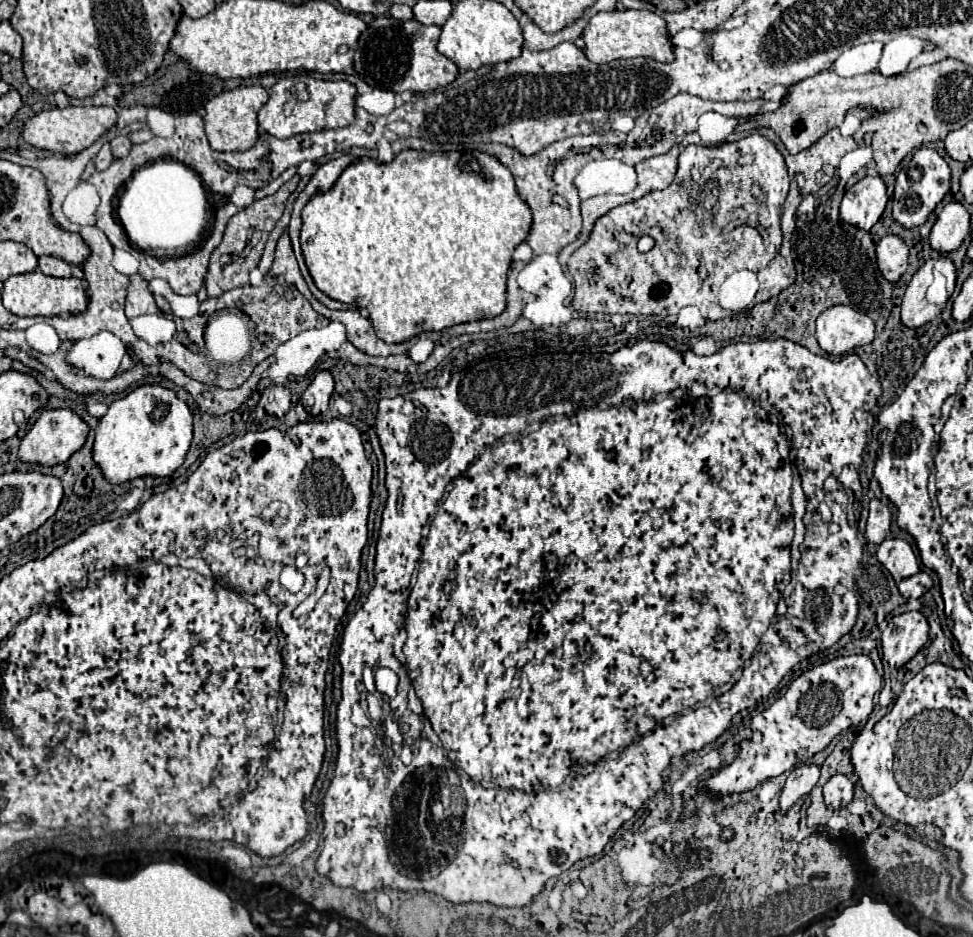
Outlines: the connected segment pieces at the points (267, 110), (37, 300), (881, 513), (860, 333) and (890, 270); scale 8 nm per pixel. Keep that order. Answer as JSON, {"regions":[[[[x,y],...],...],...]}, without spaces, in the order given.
{"regions":[[[[283,76],[269,90],[269,102],[259,110],[259,126],[277,138],[349,126],[355,118],[355,86],[345,80],[315,80],[313,76]]],[[[39,270],[9,276],[3,282],[3,306],[17,316],[59,316],[63,312],[85,312],[87,294],[79,278],[53,278]]],[[[873,498],[869,508],[865,538],[873,544],[881,544],[889,534],[889,526],[891,526],[891,510],[881,500]]],[[[831,306],[817,318],[817,342],[833,356],[871,344],[873,336],[875,322],[867,314],[849,306]]],[[[887,234],[877,244],[877,266],[885,280],[897,282],[901,274],[907,270],[907,244],[893,234]]]]}

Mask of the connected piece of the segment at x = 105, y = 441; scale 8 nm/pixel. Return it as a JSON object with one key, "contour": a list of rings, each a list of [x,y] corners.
{"contour":[[[143,384],[127,396],[111,402],[95,430],[93,460],[111,484],[123,484],[139,476],[169,476],[185,460],[193,438],[193,414],[171,388]]]}

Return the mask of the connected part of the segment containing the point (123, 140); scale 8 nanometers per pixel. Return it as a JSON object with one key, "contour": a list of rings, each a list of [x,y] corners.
{"contour":[[[115,136],[115,138],[111,140],[111,150],[113,150],[113,156],[115,156],[115,158],[121,158],[121,156],[129,154],[129,150],[131,150],[129,138],[127,138],[127,136]]]}

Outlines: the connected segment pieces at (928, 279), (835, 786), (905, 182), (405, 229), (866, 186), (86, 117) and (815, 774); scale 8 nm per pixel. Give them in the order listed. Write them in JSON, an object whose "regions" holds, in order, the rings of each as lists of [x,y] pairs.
{"regions":[[[[927,260],[911,278],[907,292],[903,296],[903,304],[901,304],[901,322],[907,328],[919,328],[927,322],[931,322],[937,314],[939,308],[933,306],[931,302],[927,302],[927,288],[933,282],[933,268],[935,268],[937,260]]],[[[835,774],[823,786],[823,796],[825,796],[825,802],[829,804],[829,808],[837,810],[837,808],[851,802],[851,798],[853,798],[853,782],[845,774]]],[[[921,146],[919,150],[915,150],[911,160],[897,174],[895,192],[893,192],[893,218],[905,228],[915,228],[925,224],[929,214],[949,192],[949,188],[951,188],[951,168],[937,154],[937,150]]],[[[403,150],[389,164],[381,164],[369,156],[363,156],[357,162],[349,164],[327,192],[315,194],[303,208],[301,250],[309,274],[317,284],[317,288],[333,300],[353,304],[357,308],[367,308],[369,320],[377,336],[387,344],[395,344],[395,342],[405,342],[421,332],[443,330],[455,324],[499,316],[505,310],[505,282],[507,282],[507,270],[511,266],[513,250],[519,242],[527,238],[529,228],[531,228],[531,210],[519,198],[515,190],[513,174],[505,164],[497,162],[497,158],[493,158],[491,154],[485,154],[481,150],[451,150],[451,152]]],[[[865,176],[851,186],[841,200],[841,218],[853,226],[869,230],[887,206],[887,188],[879,176]]],[[[67,106],[51,108],[31,116],[21,130],[21,136],[27,144],[51,152],[63,152],[65,156],[77,154],[89,148],[99,136],[103,136],[117,122],[117,114],[109,106]]],[[[801,764],[801,766],[797,766],[789,774],[789,778],[787,778],[785,786],[783,786],[783,792],[781,792],[781,812],[787,812],[789,806],[797,798],[809,794],[811,788],[817,784],[817,780],[819,780],[819,766],[815,766],[815,764]]]]}

